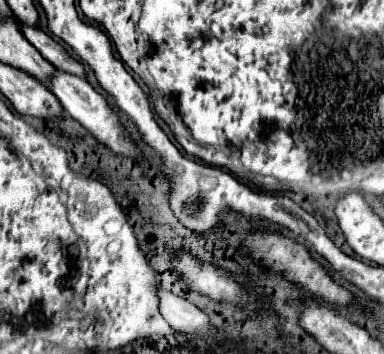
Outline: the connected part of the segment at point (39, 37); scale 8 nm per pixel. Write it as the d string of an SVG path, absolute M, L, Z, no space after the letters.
M23 22L21 32L23 32L23 36L43 54L43 58L49 60L55 68L61 68L61 70L65 70L65 72L73 72L73 74L77 74L77 76L85 76L83 66L81 66L77 60L73 60L73 58L65 52L65 48L63 48L61 44L57 44L51 36L47 36L41 28Z

